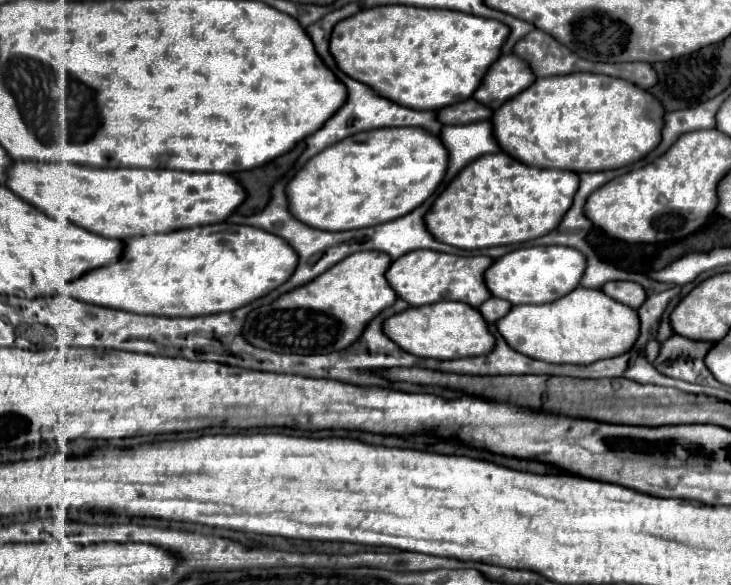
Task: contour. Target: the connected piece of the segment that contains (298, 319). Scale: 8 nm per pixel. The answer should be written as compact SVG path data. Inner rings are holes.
M360 251L342 259L310 283L296 287L266 307L252 309L242 325L244 339L254 347L276 353L316 355L342 351L352 345L364 331L366 323L382 309L396 301L394 289L388 285L384 271L390 257L380 251ZM310 309L310 311L288 311Z

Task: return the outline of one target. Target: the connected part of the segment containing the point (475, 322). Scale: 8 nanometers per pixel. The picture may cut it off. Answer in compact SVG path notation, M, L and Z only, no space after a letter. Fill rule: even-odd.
M440 301L434 305L408 307L384 321L384 335L392 339L400 349L416 357L456 359L468 355L486 355L494 347L494 337L488 333L482 315L464 303Z

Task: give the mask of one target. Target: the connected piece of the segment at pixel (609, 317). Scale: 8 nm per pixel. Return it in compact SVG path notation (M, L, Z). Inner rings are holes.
M576 287L562 299L544 305L514 305L500 323L498 333L510 343L514 351L520 351L532 359L546 363L576 363L588 365L598 359L622 355L638 337L640 319L634 309L616 303L600 289Z

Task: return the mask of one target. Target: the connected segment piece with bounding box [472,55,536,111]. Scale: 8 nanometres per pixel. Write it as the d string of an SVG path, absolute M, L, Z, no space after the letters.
M502 55L492 63L492 67L486 71L480 87L474 91L472 99L478 103L484 103L486 107L492 107L496 111L504 101L512 99L512 95L518 95L526 87L534 83L534 73L530 67L514 57L514 55Z

